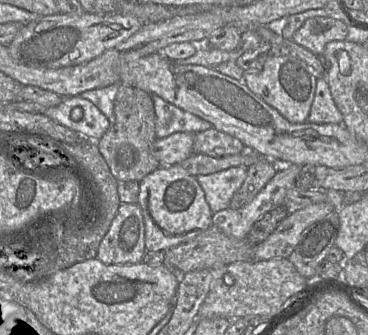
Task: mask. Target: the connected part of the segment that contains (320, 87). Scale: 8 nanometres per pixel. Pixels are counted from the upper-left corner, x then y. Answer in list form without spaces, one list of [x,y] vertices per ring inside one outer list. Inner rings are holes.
[[[318,77],[307,121],[314,124],[342,124],[343,122],[343,116],[334,103],[329,85],[324,77]]]

